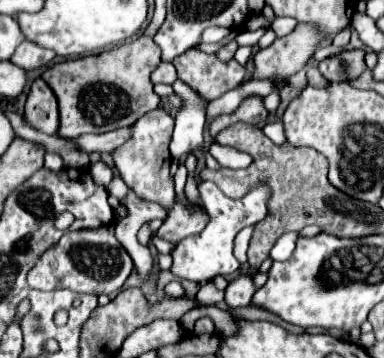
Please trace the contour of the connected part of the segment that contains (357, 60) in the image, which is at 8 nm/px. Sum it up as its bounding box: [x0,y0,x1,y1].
[318,49,364,81]

